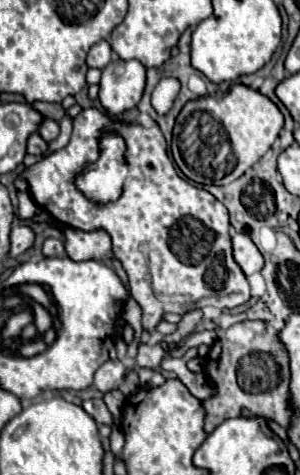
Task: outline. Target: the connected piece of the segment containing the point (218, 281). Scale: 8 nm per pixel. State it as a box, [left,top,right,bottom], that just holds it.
[21,107,249,333]

